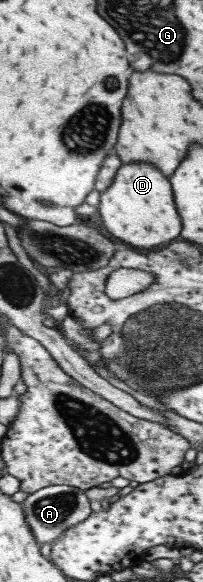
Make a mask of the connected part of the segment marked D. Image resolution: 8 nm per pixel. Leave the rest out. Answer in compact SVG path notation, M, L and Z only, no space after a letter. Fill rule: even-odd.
M147 163L121 164L111 184L99 193L96 207L102 226L115 239L140 251L149 251L179 238L181 222L175 210L168 178Z

